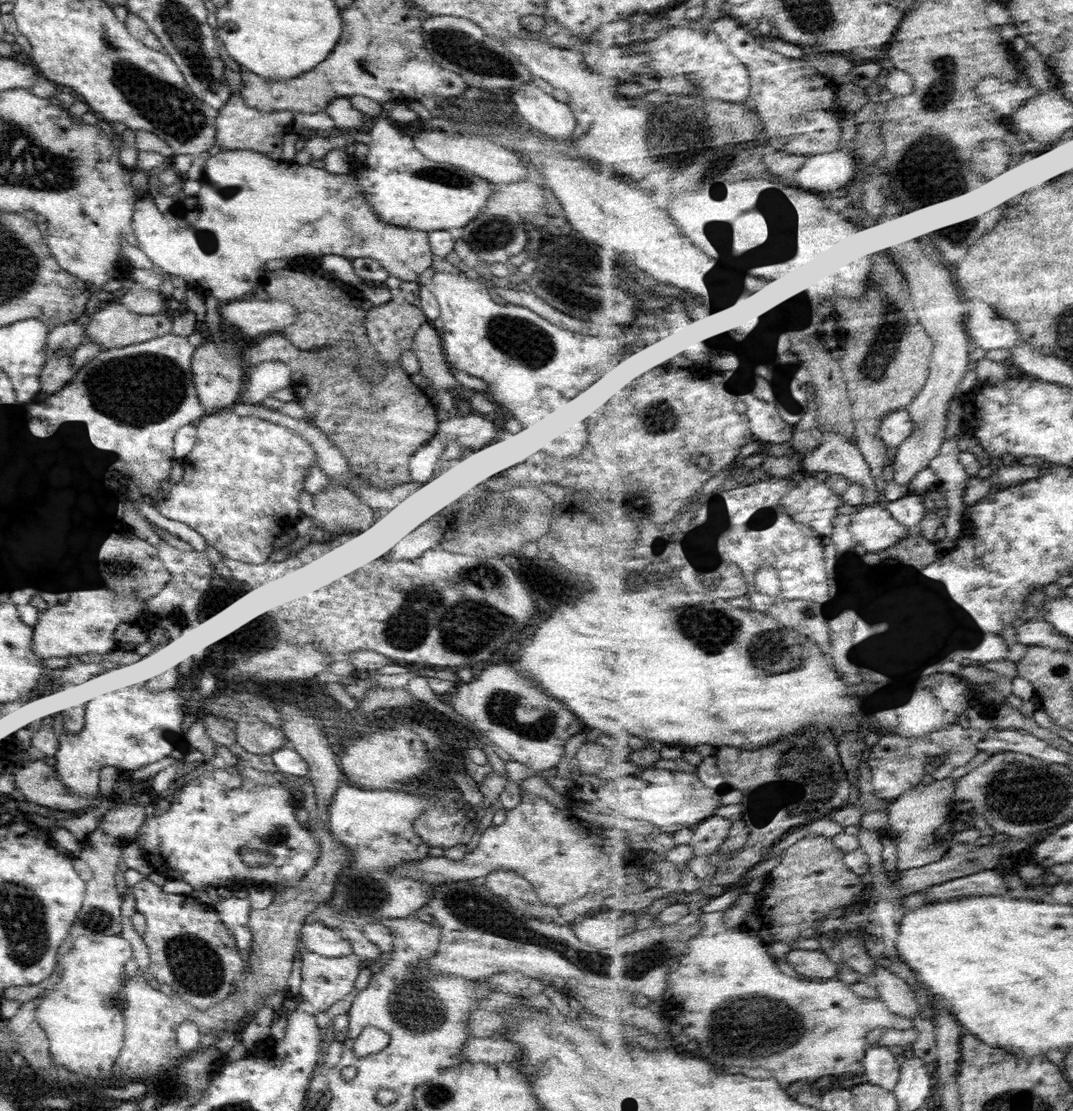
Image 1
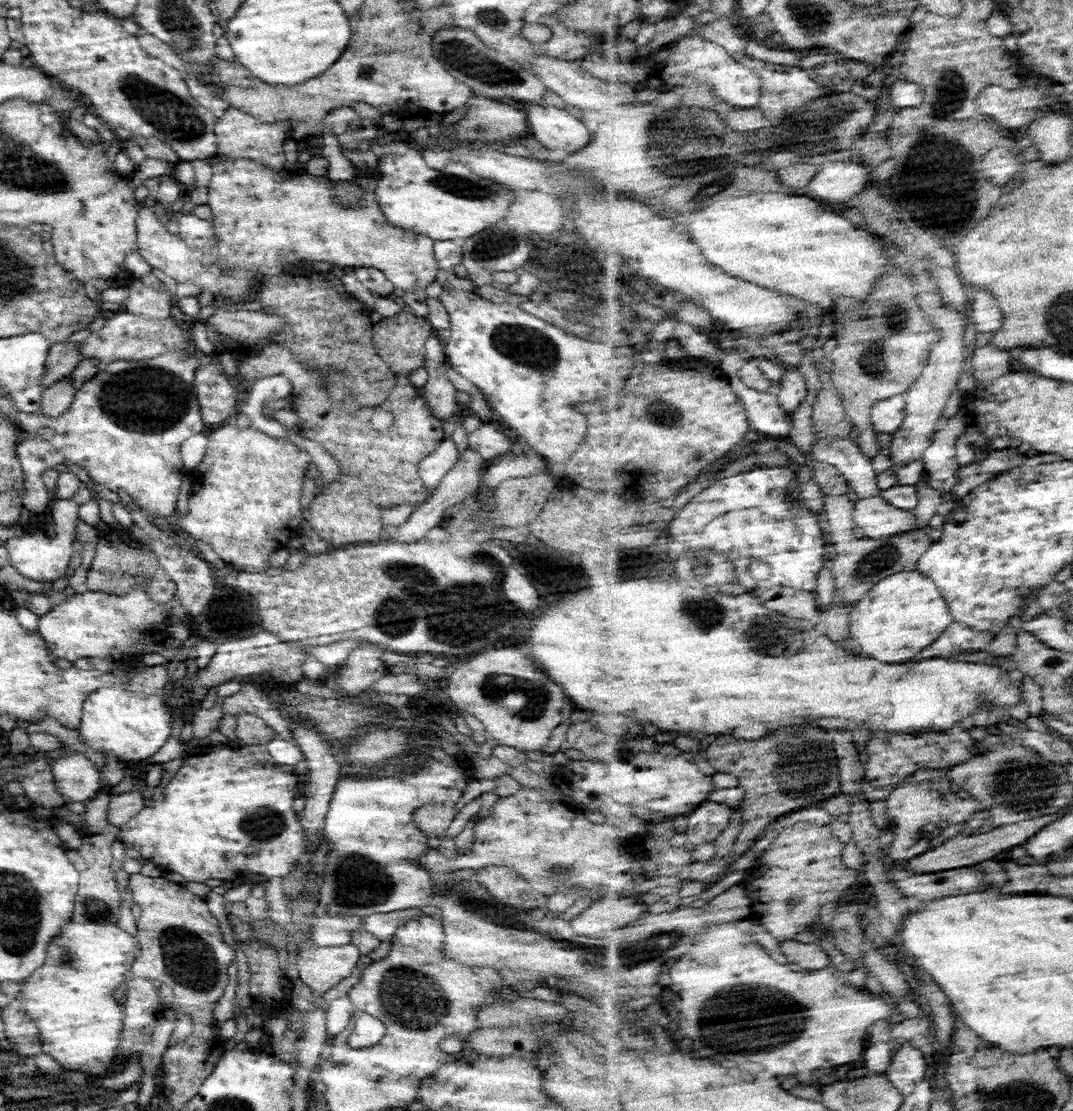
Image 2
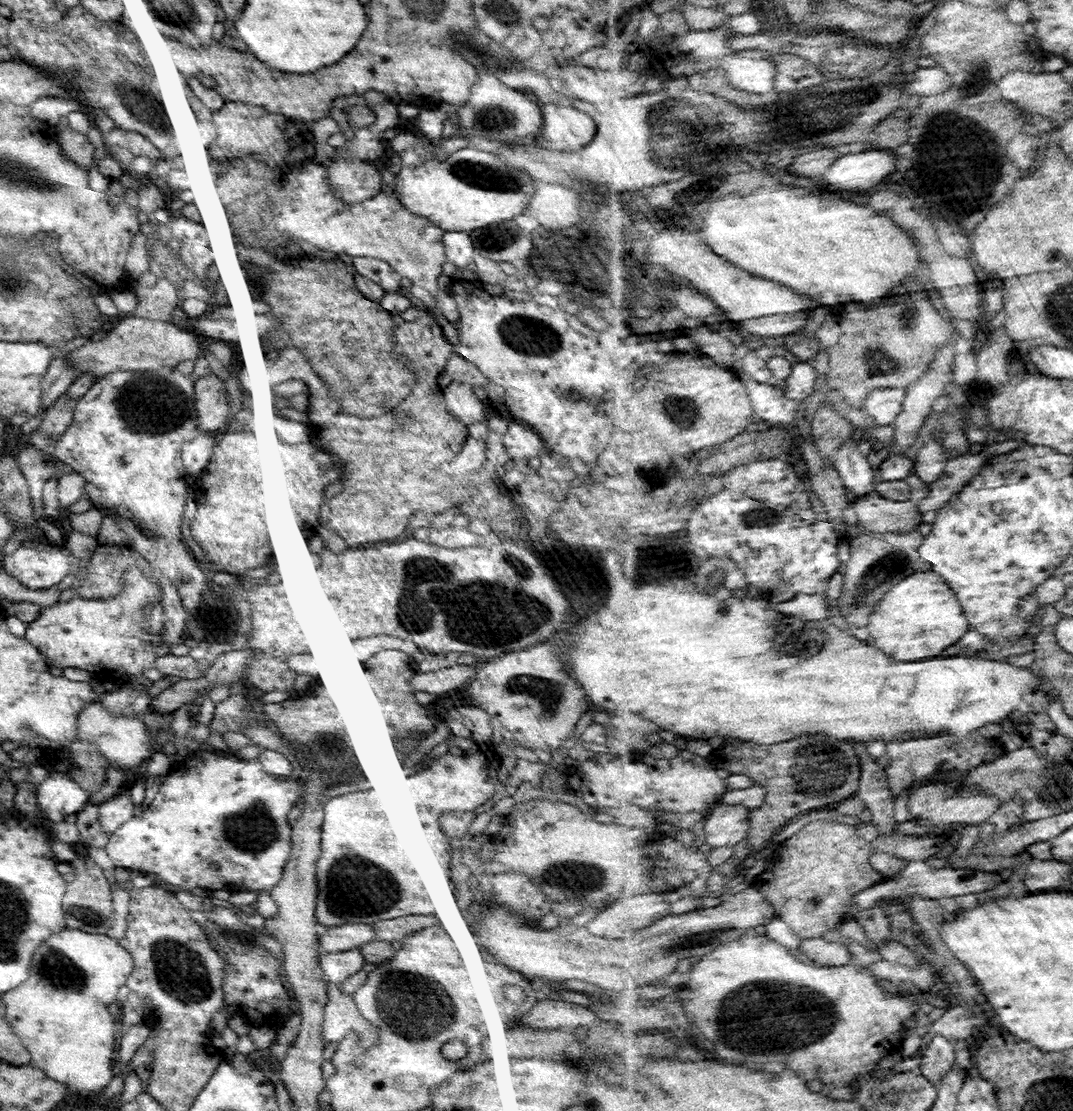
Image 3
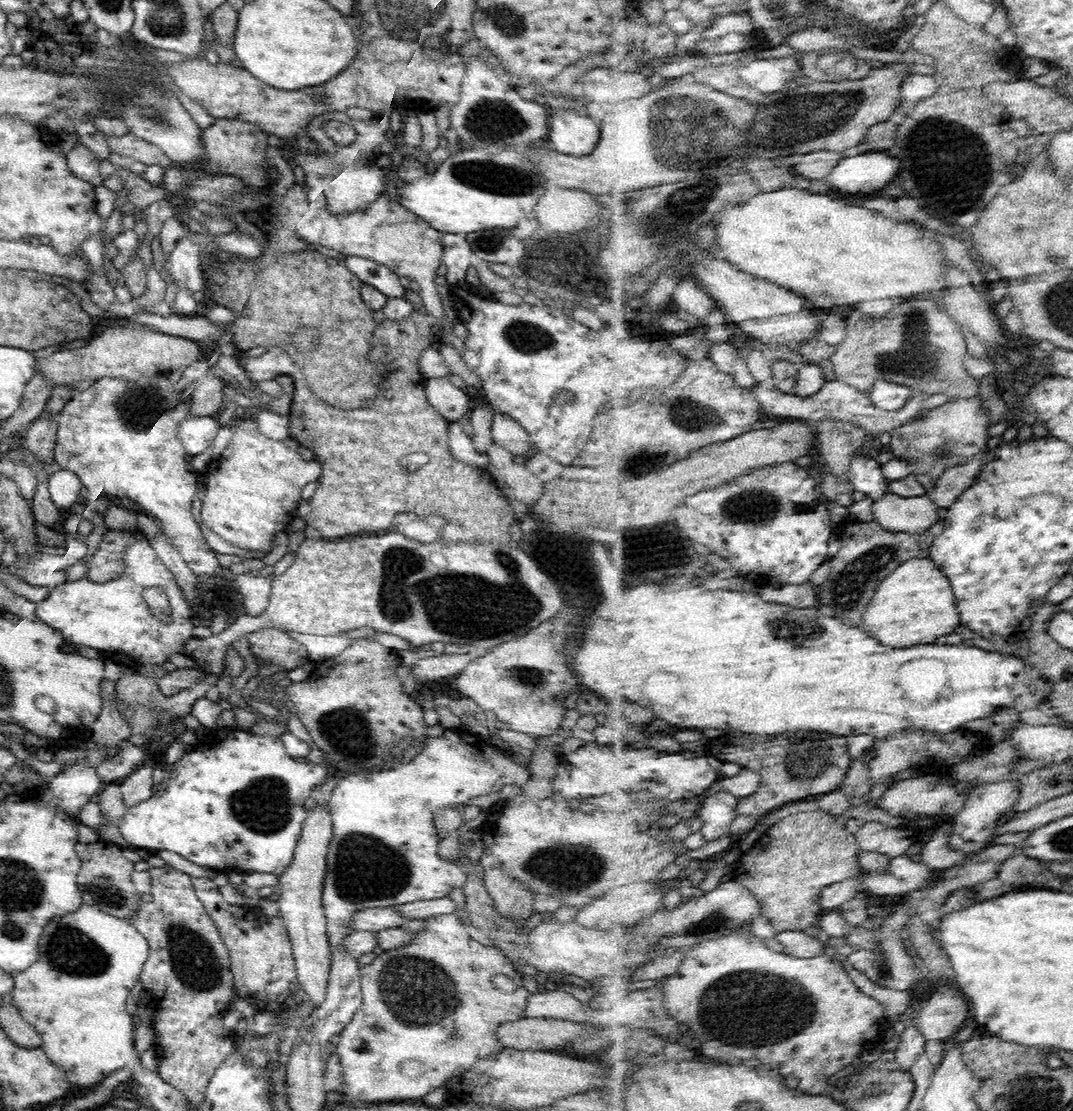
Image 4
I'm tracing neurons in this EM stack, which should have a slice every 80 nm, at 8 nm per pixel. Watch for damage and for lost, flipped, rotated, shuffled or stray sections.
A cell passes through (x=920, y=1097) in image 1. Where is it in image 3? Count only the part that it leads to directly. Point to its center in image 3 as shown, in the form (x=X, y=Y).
(x=940, y=1057)

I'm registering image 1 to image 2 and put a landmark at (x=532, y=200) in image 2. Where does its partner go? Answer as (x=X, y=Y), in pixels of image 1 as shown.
(x=527, y=191)

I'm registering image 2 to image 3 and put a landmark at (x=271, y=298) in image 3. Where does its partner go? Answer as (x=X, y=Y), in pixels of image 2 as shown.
(x=252, y=297)

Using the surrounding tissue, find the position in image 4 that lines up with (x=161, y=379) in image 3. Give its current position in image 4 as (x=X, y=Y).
(x=150, y=381)

